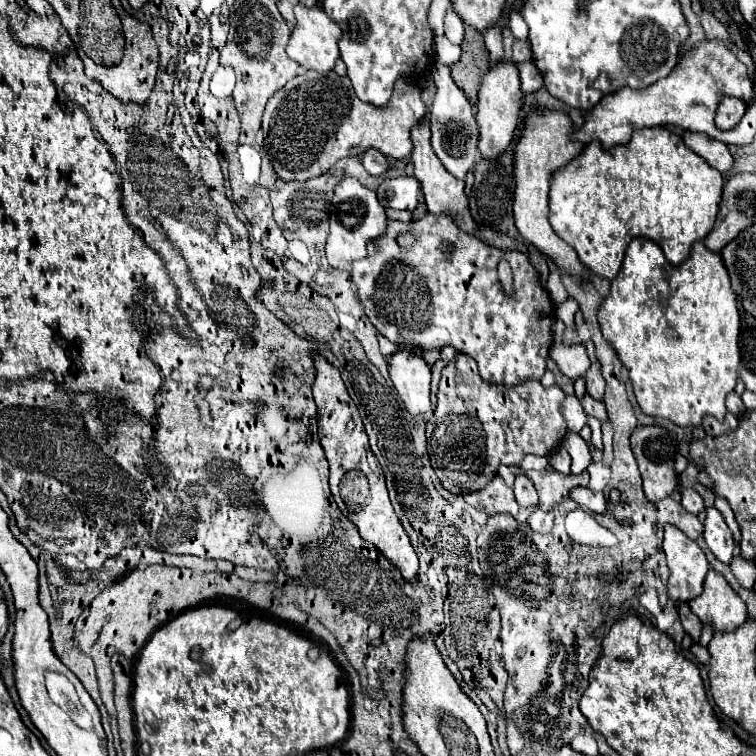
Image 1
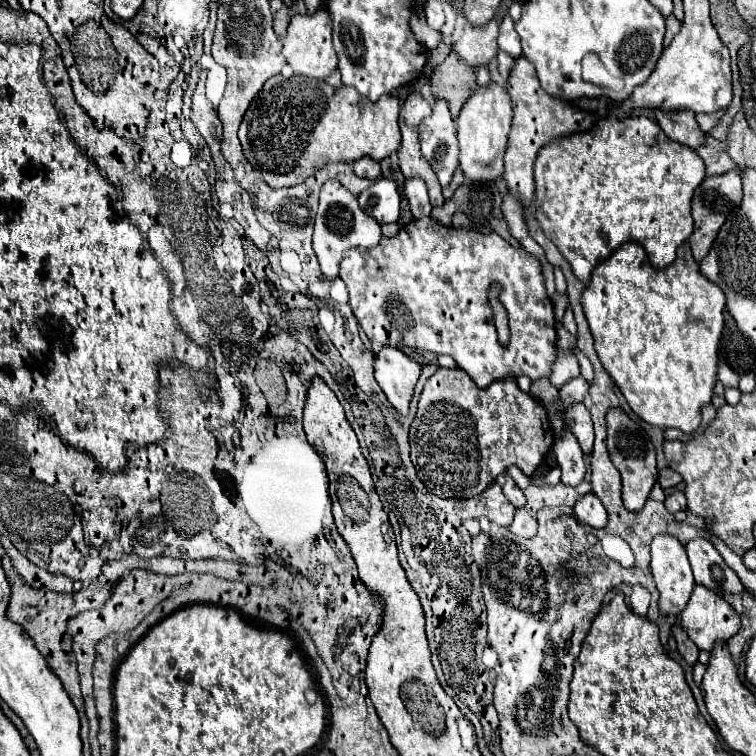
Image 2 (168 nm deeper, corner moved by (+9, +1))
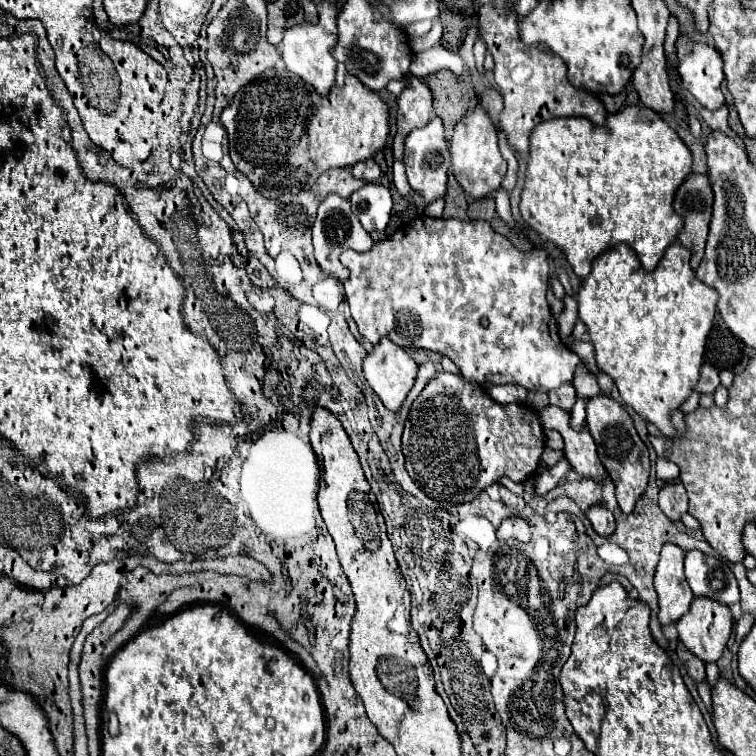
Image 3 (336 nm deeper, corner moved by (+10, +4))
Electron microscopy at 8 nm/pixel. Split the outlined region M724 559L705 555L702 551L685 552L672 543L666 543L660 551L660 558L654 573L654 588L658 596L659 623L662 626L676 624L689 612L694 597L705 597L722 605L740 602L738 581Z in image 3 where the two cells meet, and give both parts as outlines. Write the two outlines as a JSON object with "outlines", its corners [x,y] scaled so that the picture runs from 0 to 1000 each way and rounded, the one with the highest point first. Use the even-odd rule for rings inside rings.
{"outlines":[[[[881,718],[865,758],[865,778],[870,788],[872,824],[876,828],[894,825],[911,810],[918,795],[915,779],[905,761],[905,726]]],[[[923,728],[907,730],[905,761],[918,790],[933,790],[955,800],[970,800],[979,796],[976,769],[970,759],[970,755],[967,755],[967,751],[959,745],[958,739],[933,734],[929,729]]]]}

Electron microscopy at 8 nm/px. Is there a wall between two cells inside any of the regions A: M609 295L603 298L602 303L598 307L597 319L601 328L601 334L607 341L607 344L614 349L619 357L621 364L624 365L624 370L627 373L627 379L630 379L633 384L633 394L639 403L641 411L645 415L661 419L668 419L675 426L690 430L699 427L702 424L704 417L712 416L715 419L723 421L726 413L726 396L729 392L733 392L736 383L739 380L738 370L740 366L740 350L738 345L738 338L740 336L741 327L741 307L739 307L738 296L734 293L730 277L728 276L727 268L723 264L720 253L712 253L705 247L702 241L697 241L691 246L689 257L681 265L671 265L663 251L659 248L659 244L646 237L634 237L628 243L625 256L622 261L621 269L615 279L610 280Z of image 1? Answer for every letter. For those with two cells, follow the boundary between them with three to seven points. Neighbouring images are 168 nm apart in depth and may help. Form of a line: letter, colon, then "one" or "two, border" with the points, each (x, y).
A: one

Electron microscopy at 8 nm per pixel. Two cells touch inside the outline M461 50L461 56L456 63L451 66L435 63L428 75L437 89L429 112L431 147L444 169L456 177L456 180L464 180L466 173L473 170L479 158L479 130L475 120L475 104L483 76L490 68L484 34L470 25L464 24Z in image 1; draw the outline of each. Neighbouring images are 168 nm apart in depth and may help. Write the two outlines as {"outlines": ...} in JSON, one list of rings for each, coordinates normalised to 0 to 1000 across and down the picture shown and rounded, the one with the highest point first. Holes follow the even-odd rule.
{"outlines":[[[[614,32],[614,49],[610,57],[610,74],[595,87],[595,98],[604,116],[624,138],[630,138],[639,101],[647,94],[648,83],[640,60],[640,45],[627,36]]],[[[575,83],[566,99],[578,118],[573,140],[567,148],[569,188],[577,208],[583,212],[587,224],[591,224],[603,238],[614,238],[616,229],[626,225],[632,204],[634,172],[628,159],[628,139],[622,136],[612,120],[604,116],[595,98],[595,87]]]]}

